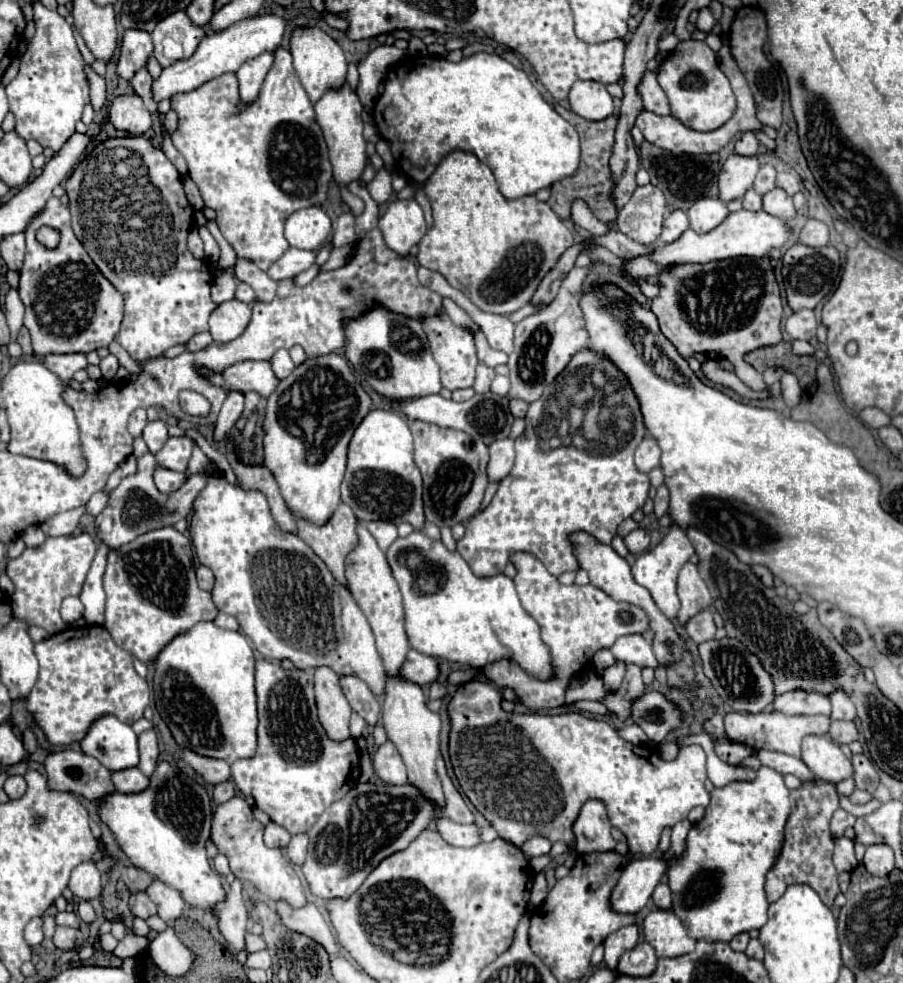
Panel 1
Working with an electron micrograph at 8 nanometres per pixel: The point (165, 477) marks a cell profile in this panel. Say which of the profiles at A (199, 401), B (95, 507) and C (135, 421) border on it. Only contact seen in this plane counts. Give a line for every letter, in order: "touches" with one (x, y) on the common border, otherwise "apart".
A: apart
B: apart
C: apart

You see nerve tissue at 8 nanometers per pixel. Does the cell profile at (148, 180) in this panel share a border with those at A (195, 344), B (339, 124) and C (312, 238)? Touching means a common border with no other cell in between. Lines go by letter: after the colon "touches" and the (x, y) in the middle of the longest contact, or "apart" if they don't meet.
A: touches (195, 334)
B: apart
C: apart

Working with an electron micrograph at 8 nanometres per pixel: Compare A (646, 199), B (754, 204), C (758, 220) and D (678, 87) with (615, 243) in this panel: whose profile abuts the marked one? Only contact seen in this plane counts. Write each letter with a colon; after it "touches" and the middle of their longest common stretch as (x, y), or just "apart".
A: touches (626, 235)
B: apart
C: touches (639, 256)
D: apart

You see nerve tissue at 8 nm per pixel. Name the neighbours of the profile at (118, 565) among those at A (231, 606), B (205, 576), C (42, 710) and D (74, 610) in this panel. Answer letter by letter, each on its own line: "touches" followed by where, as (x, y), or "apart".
A: touches (191, 543)
B: touches (197, 582)
C: touches (116, 643)
D: apart

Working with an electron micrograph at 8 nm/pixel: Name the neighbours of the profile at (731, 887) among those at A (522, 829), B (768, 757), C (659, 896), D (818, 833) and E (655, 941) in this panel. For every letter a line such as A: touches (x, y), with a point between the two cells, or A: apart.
A: touches (709, 800)
B: touches (774, 769)
C: touches (671, 895)
D: touches (780, 849)
E: touches (684, 925)

